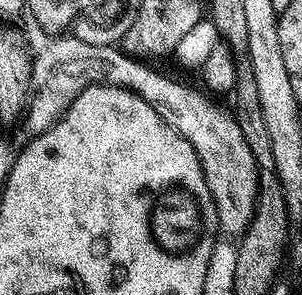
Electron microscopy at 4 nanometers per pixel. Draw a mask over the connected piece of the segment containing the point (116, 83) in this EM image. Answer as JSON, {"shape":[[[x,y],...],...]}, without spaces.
{"shape":[[[66,37],[51,38],[54,40],[44,44],[33,56],[30,102],[24,113],[27,136],[43,135],[89,87],[122,87],[136,93],[157,109],[166,125],[190,144],[202,162],[204,181],[216,205],[219,228],[230,237],[243,235],[258,205],[258,162],[233,114],[227,108],[225,111],[217,107],[209,94],[193,91],[188,84],[161,75],[154,68],[157,66],[134,59],[117,46],[88,45],[88,41],[62,38]]]}

